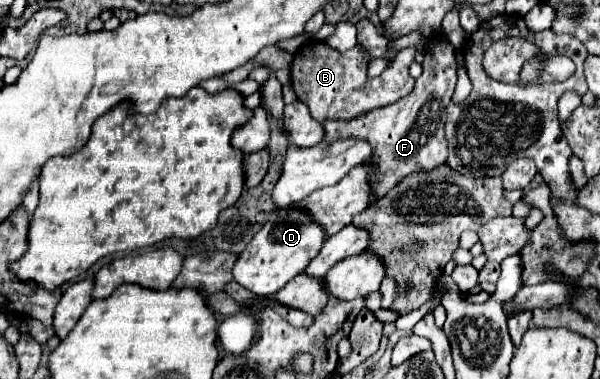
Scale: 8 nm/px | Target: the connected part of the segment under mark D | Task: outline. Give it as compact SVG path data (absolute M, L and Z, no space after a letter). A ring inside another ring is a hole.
M295 208L275 210L269 222L239 254L233 266L233 280L257 296L275 294L291 278L301 274L303 268L307 268L307 264L311 262L315 252L319 252L323 242L325 242L323 230L315 226L315 222L311 222L303 210L295 210Z

